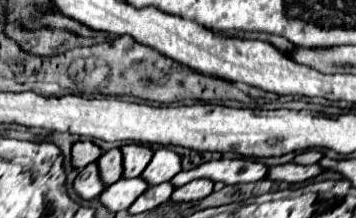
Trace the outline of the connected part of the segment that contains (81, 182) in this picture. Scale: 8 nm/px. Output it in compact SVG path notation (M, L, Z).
M88 164L84 170L80 170L78 178L74 180L74 190L86 198L86 200L92 200L92 198L98 198L102 192L104 192L104 182L100 180L100 174L98 174L98 166L96 164Z

